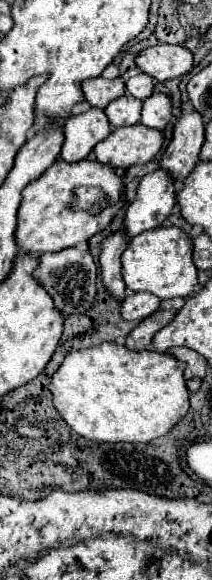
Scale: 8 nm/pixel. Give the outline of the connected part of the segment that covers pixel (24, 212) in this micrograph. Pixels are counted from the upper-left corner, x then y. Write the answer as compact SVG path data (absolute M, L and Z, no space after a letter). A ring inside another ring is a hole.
M58 159L52 167L48 167L36 181L28 183L22 193L20 209L18 209L18 225L16 225L16 247L18 251L40 255L40 253L56 253L68 247L74 247L76 243L88 241L92 235L104 231L114 215L118 213L122 197L122 179L114 173L114 169L108 169L108 165L100 165L98 161L76 161L66 163ZM74 187L102 187L102 191L108 195L108 205L104 205L98 213L96 211L82 211L72 209L70 203L74 199L72 189Z

